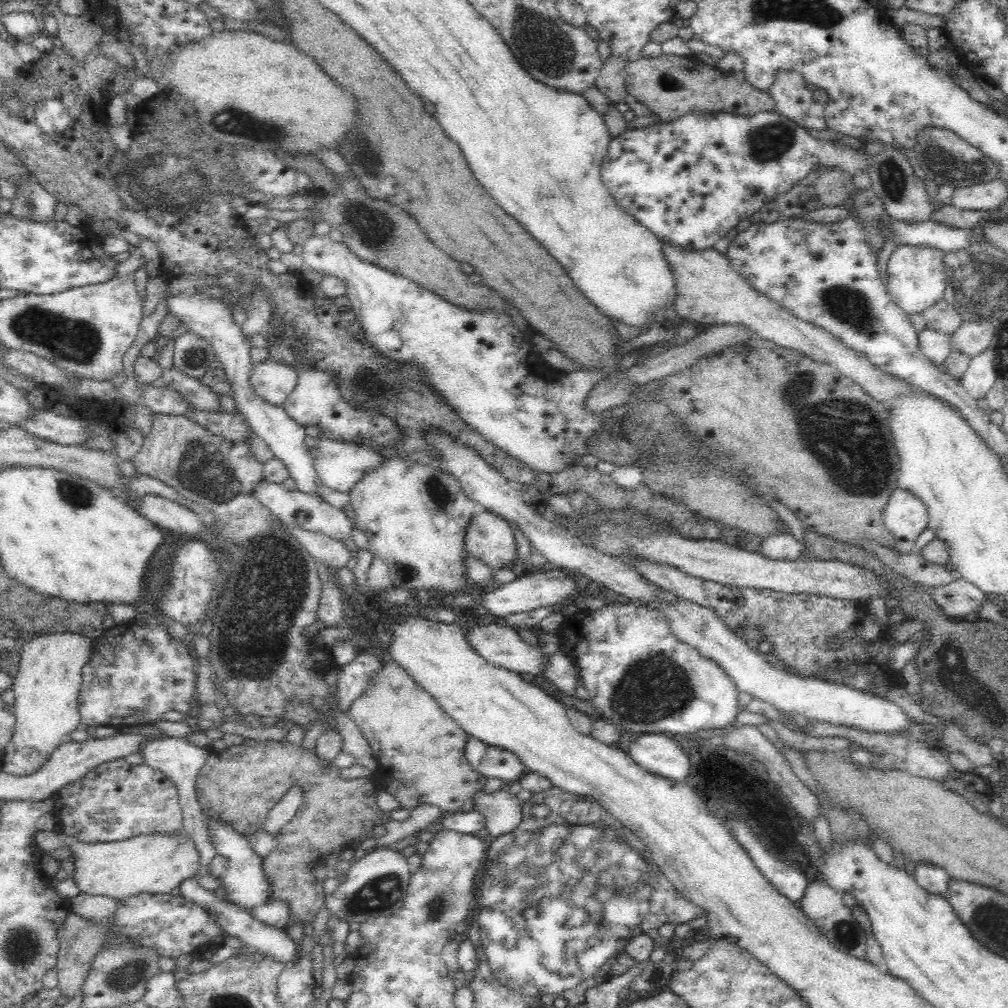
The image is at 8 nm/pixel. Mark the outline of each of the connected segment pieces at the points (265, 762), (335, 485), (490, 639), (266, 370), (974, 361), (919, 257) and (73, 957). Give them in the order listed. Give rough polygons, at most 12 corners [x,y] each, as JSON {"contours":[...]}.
{"contours":[[[288,740],[208,749],[199,805],[240,833],[291,786],[262,861],[288,922],[323,906],[310,873],[388,820],[377,778],[341,779]],[[347,441],[310,448],[320,484],[347,492],[382,456]],[[509,625],[472,626],[465,638],[494,666],[543,674],[541,650]],[[267,358],[252,362],[250,389],[272,406],[294,390],[297,370]],[[997,349],[971,358],[961,385],[976,401],[985,398],[1000,370]],[[900,244],[886,288],[909,315],[945,298],[945,254]],[[70,911],[56,932],[57,988],[81,994],[92,960],[108,938]]]}

